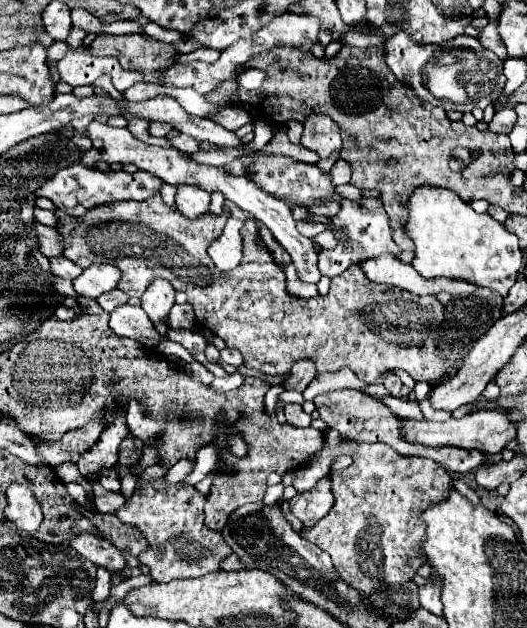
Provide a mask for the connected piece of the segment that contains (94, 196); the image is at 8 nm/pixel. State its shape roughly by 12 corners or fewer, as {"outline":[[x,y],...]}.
{"outline":[[82,164],[38,190],[70,216],[116,200],[146,200],[162,180],[142,170]]}

